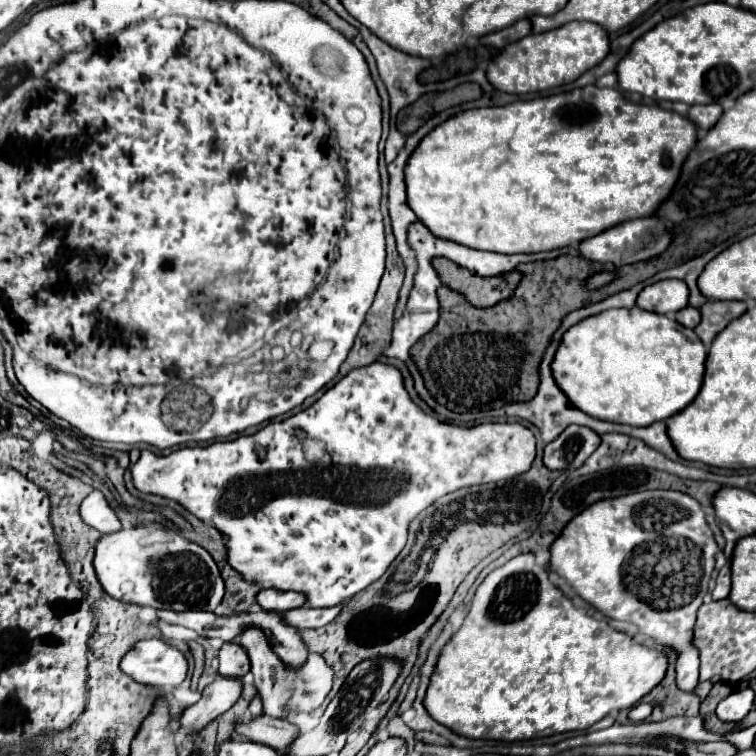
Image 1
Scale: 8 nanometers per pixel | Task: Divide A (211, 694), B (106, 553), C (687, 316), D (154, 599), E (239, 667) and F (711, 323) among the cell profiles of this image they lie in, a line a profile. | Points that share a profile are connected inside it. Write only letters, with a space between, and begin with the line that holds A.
A
B D
C
E
F

